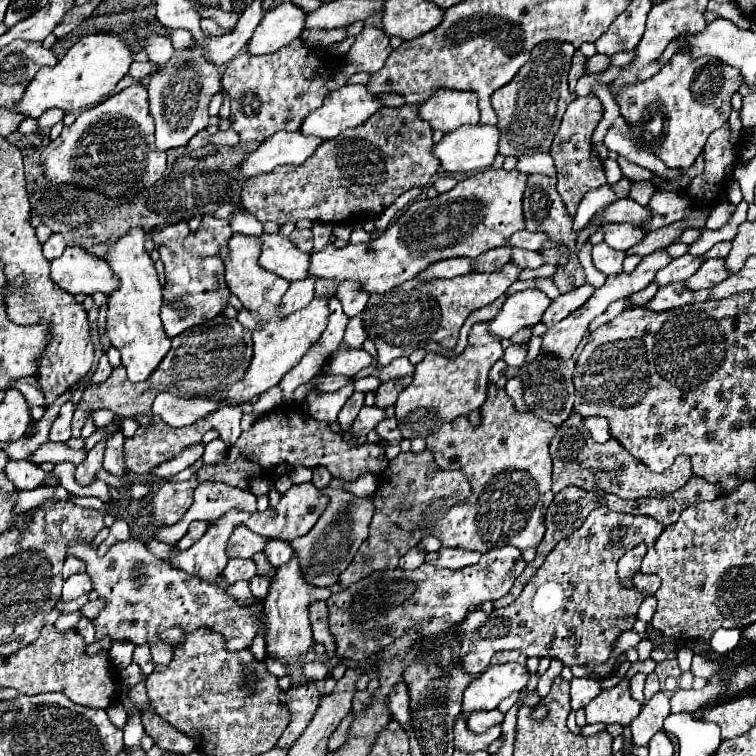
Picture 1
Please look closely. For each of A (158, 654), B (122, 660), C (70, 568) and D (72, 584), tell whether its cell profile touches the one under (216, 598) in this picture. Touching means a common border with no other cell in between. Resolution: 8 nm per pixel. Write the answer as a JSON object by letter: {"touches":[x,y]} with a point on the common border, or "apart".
{"A":{"touches":[163,643]},"B":{"touches":[125,640]},"C":{"touches":[79,558]},"D":{"touches":[91,579]}}

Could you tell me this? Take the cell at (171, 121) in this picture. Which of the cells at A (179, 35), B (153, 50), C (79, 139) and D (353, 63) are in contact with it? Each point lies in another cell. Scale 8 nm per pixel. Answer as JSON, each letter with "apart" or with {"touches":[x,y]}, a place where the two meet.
{"A":{"touches":[185,49]},"B":{"touches":[168,61]},"C":{"touches":[154,123]},"D":{"touches":[221,83]}}

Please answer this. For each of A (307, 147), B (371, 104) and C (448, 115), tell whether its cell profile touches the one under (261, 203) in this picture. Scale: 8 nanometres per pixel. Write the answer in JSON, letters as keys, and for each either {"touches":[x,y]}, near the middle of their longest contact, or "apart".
{"A":{"touches":[288,163]},"B":{"touches":[353,126]},"C":{"touches":[424,119]}}

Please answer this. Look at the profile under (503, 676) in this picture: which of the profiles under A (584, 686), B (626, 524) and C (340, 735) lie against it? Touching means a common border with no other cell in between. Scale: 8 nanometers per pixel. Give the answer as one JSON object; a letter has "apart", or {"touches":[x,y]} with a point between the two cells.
{"A":"apart","B":{"touches":[482,671]},"C":"apart"}

